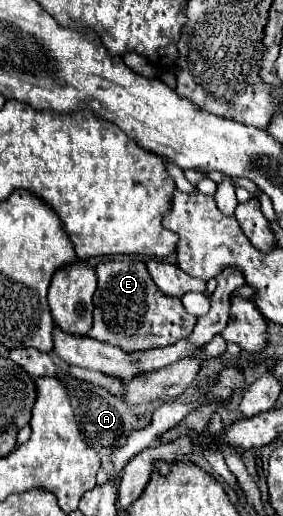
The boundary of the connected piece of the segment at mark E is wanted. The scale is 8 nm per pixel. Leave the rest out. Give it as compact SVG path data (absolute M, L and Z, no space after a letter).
M105 261L95 267L97 291L93 327L89 335L123 351L167 347L191 335L197 317L187 313L179 297L163 295L153 283L143 261Z

